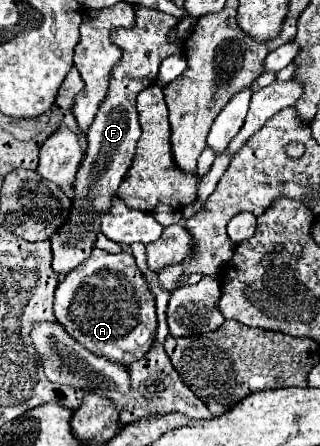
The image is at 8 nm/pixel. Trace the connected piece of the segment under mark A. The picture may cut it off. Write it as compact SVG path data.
M93 248L91 256L59 282L53 310L57 322L71 338L115 364L141 360L155 340L155 296L129 252L109 254Z

